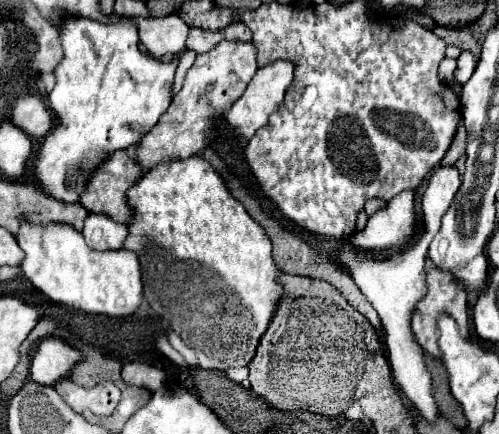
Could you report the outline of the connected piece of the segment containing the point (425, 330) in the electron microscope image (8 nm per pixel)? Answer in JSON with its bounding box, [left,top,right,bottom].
[412,260,468,358]

